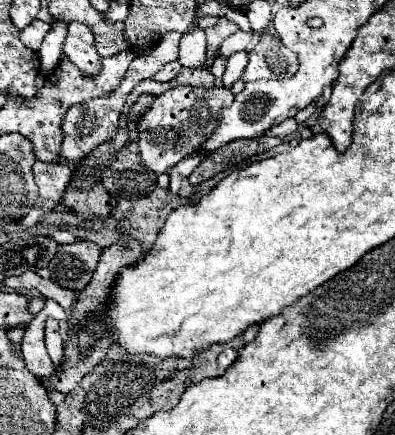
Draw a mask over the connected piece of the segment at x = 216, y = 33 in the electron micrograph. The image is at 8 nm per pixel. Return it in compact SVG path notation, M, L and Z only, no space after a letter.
M220 18L220 22L218 22L214 28L208 30L208 66L212 64L212 60L214 60L212 56L218 52L220 42L222 42L226 36L234 34L236 30L238 30L238 26L236 26L234 22L226 20L226 18Z

